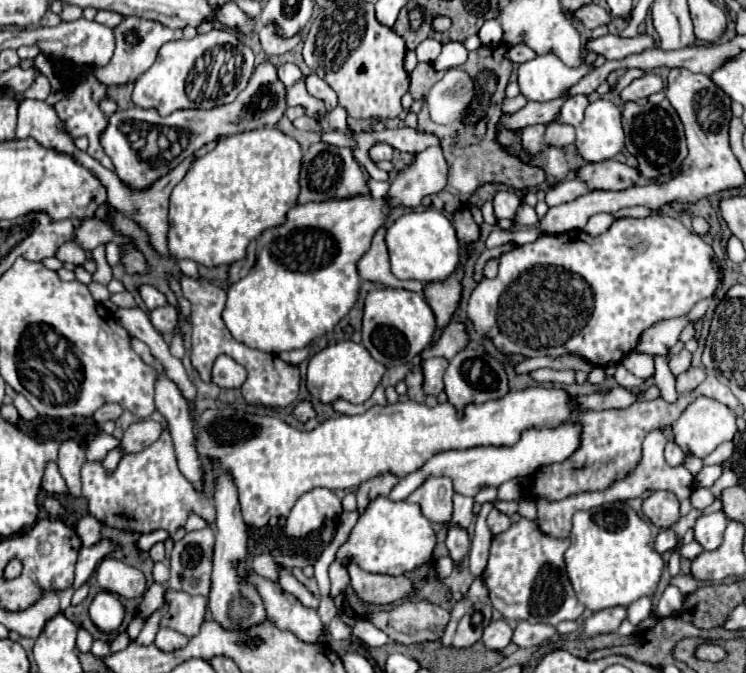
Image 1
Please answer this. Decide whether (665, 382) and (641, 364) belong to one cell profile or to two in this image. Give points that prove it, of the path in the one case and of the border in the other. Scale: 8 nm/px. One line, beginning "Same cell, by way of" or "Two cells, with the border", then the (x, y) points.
Two cells, with the border (651, 381), (654, 378), (655, 373), (655, 356)

